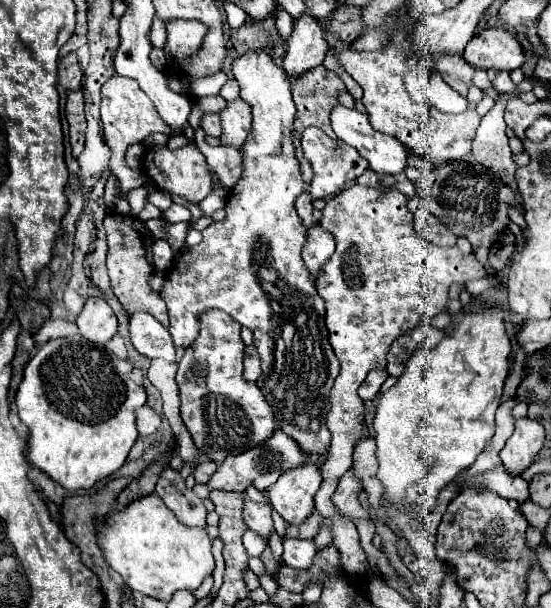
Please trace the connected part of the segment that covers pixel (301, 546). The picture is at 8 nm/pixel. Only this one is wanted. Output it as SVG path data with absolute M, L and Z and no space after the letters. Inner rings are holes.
M302 538L284 540L284 562L292 568L298 570L310 568L314 554L316 554L314 540L302 540Z

